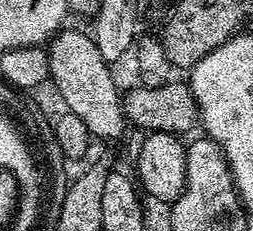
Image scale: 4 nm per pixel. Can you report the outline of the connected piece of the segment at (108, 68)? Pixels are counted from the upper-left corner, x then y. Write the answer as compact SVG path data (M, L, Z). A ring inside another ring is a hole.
M68 29L53 33L47 43L47 77L62 92L66 110L86 124L93 139L120 138L124 134L126 119L120 106L121 87L116 87L116 82L112 79L113 67L104 59L102 52L98 52L98 44L94 44L91 33L84 31L83 34L80 30Z

